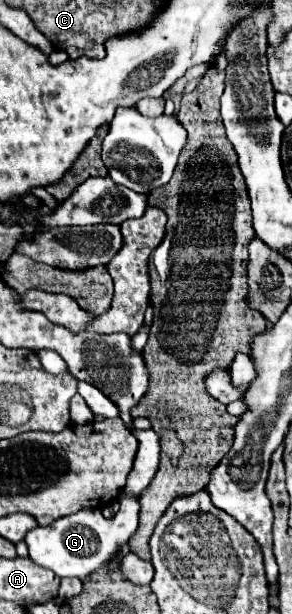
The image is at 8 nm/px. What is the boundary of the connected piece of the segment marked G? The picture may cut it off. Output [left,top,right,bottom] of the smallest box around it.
[25,497,139,579]

